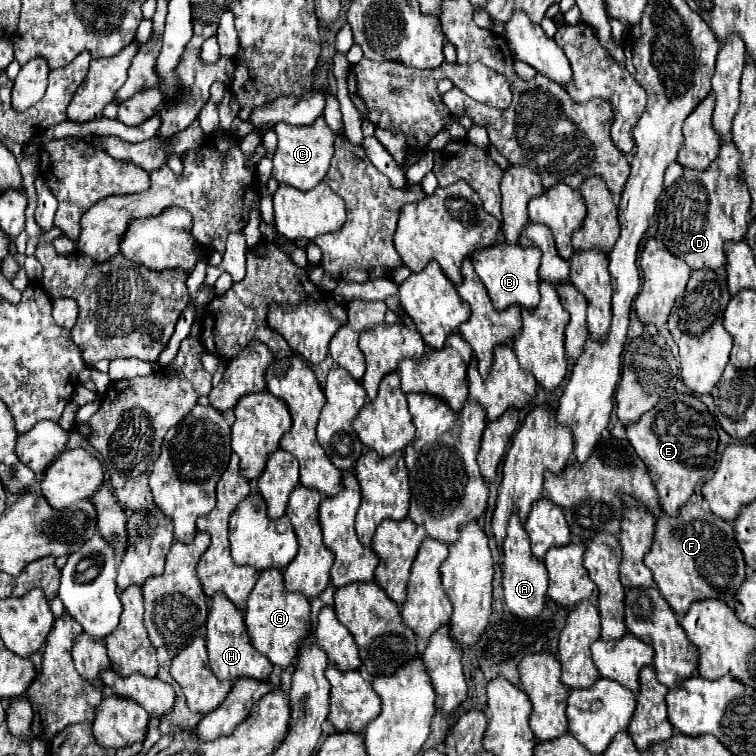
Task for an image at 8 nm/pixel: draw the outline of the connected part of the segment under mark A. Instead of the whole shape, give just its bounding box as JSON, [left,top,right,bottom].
[502,509,548,617]

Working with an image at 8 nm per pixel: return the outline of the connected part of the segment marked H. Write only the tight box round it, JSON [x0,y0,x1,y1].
[206,591,272,681]

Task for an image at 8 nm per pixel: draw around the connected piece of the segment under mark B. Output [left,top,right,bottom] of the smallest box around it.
[472,243,540,311]

